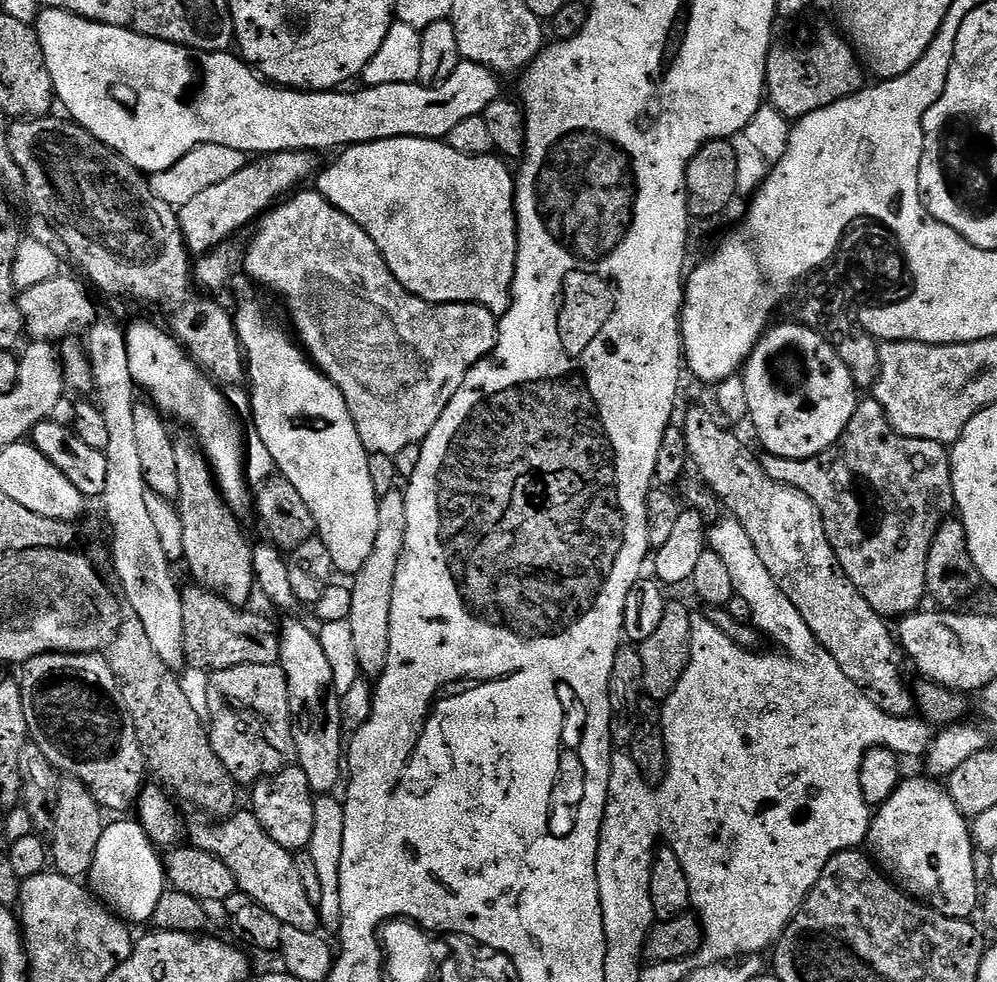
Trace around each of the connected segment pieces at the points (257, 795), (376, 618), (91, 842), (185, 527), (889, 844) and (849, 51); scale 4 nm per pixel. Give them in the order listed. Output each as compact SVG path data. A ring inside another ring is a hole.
M298 766L283 768L278 774L266 776L251 785L252 804L250 810L258 818L262 830L278 842L286 851L303 853L314 836L314 793L306 774Z
M394 490L380 497L378 502L378 538L374 550L362 570L355 573L350 584L353 601L347 618L350 635L354 637L354 658L358 658L361 673L369 681L379 680L390 658L390 606L394 594L394 578L398 574L398 562L404 553L406 542L406 502L404 493Z
M64 778L59 781L57 805L53 811L54 832L50 837L50 864L66 878L83 881L89 875L95 850L106 825L105 809L90 794L81 780Z
M177 439L174 459L178 464L178 515L184 535L184 559L197 585L244 608L256 585L253 545L244 537L241 517L229 508L212 475L212 468L195 443Z
M901 779L900 784L890 794L884 804L879 805L878 814L872 817L870 844L880 848L878 864L885 873L893 874L894 880L903 891L923 903L934 906L936 911L955 920L969 919L968 912L975 913L978 908L978 888L976 892L976 856L973 841L970 839L970 824L961 816L958 806L948 797L947 791L940 788L935 779L924 780Z
M839 31L836 32L822 33L809 48L769 51L766 96L773 108L789 122L814 114L814 110L822 110L865 88L866 72L857 53L851 43Z

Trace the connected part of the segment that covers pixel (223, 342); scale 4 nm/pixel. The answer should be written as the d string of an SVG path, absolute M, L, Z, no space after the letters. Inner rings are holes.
M21 119L13 123L8 129L8 148L20 168L23 183L28 183L29 198L52 219L53 226L60 231L61 242L72 251L89 278L102 291L134 296L152 304L168 304L172 311L172 335L217 385L243 381L246 376L244 347L236 333L233 313L229 309L227 312L216 298L188 296L192 284L194 288L194 264L188 261L188 243L180 228L177 209L155 196L149 177L126 162L126 158L119 156L113 148L94 138L71 119L52 119Z

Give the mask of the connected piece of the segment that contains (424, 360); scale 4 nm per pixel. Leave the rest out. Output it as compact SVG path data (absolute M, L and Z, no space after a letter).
M300 190L290 199L279 206L273 207L259 221L260 229L256 237L248 244L248 253L244 256L244 268L248 271L247 279L257 285L265 284L272 292L288 299L288 316L296 327L295 335L302 345L309 361L315 364L338 390L346 398L346 406L354 418L354 426L358 430L358 438L362 438L362 446L368 453L377 452L396 457L399 451L411 444L420 444L434 430L434 422L442 418L442 410L454 398L454 394L462 386L466 374L471 368L484 357L492 354L492 347L496 345L496 334L498 331L498 318L490 310L486 310L477 304L427 304L422 298L410 294L394 278L394 274L386 266L384 256L374 246L374 242L364 231L356 225L342 210L338 210L326 197L315 190Z

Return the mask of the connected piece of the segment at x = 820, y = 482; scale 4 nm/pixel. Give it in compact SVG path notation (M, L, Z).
M868 398L868 400L861 399L857 403L846 430L831 448L827 448L817 456L811 456L805 460L791 460L781 456L765 455L762 460L762 467L767 476L783 484L788 484L792 488L802 490L814 502L814 506L818 506L820 517L824 520L826 538L830 542L842 570L846 570L850 582L854 582L854 586L862 594L862 598L866 598L866 602L870 602L870 606L875 612L879 612L885 618L893 618L892 616L903 618L911 616L923 605L920 603L926 600L928 590L926 586L926 558L930 558L930 542L934 542L934 534L938 534L941 524L953 515L956 507L956 499L952 489L952 462L949 449L945 445L922 438L910 438L894 431L892 423L886 418L886 410L882 410L882 406L874 398Z

